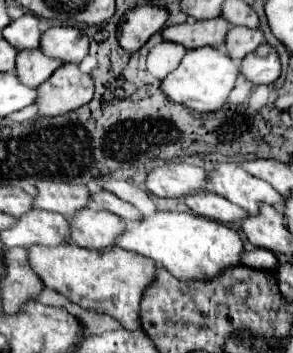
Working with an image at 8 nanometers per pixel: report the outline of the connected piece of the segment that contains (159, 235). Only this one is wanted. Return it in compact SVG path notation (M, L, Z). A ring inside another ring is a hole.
M157 212L143 218L141 222L129 224L127 232L119 236L117 246L155 260L179 280L217 278L227 268L239 266L241 254L245 252L243 240L233 228L215 220L207 220L203 216L181 212Z

